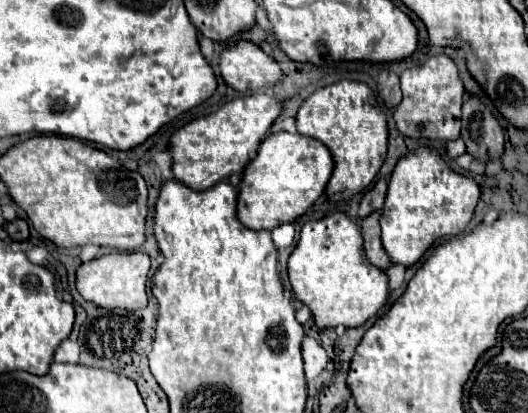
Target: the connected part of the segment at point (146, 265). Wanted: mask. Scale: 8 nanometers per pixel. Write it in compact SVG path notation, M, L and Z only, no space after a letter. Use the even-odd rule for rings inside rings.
M110 252L80 264L76 272L76 290L84 300L100 308L138 310L144 308L148 302L146 296L148 270L150 270L150 258L144 252Z

